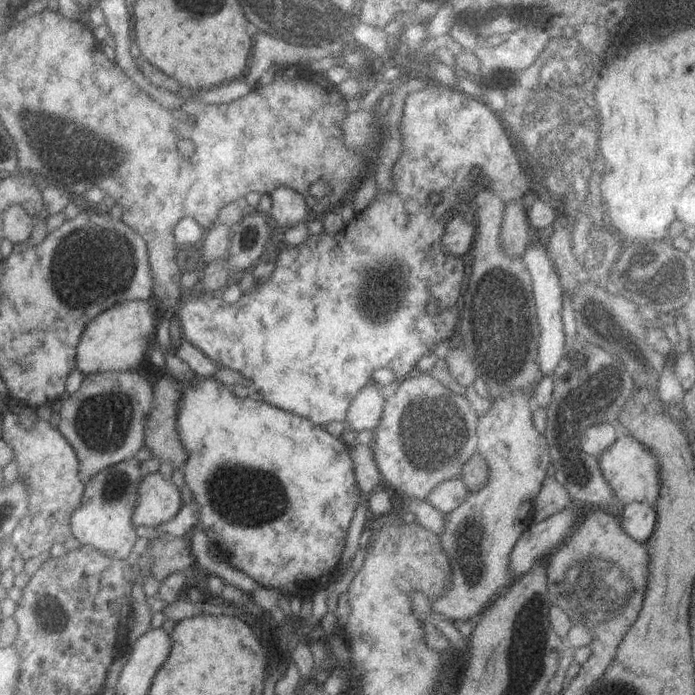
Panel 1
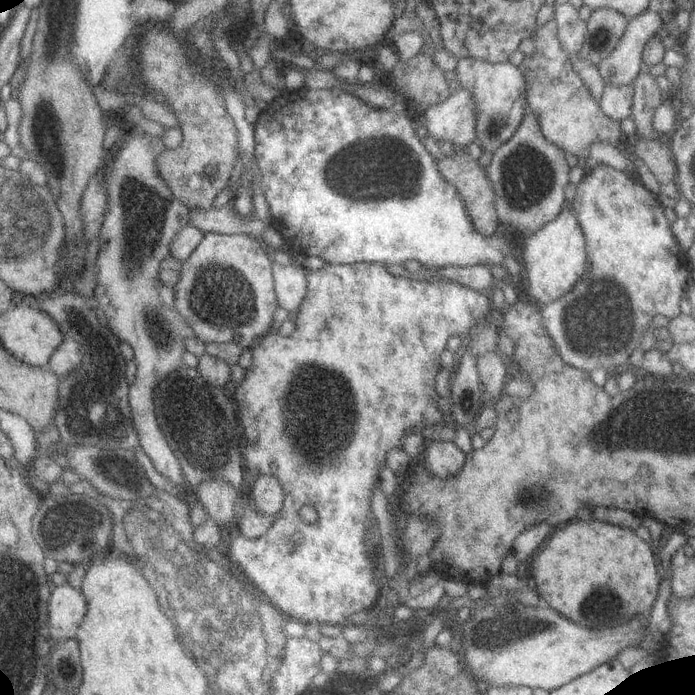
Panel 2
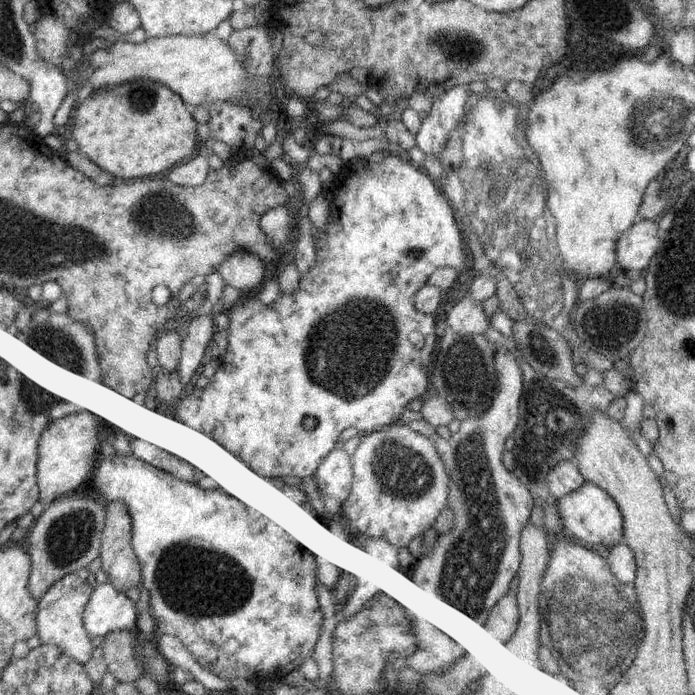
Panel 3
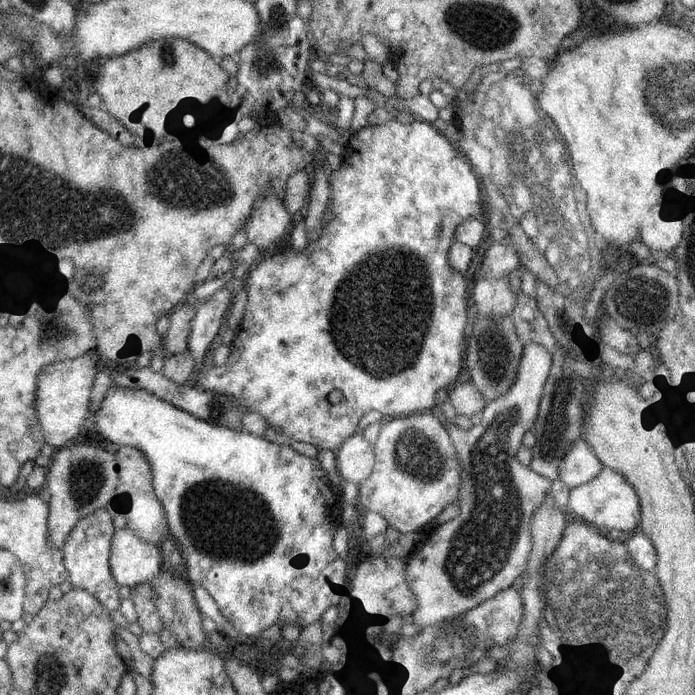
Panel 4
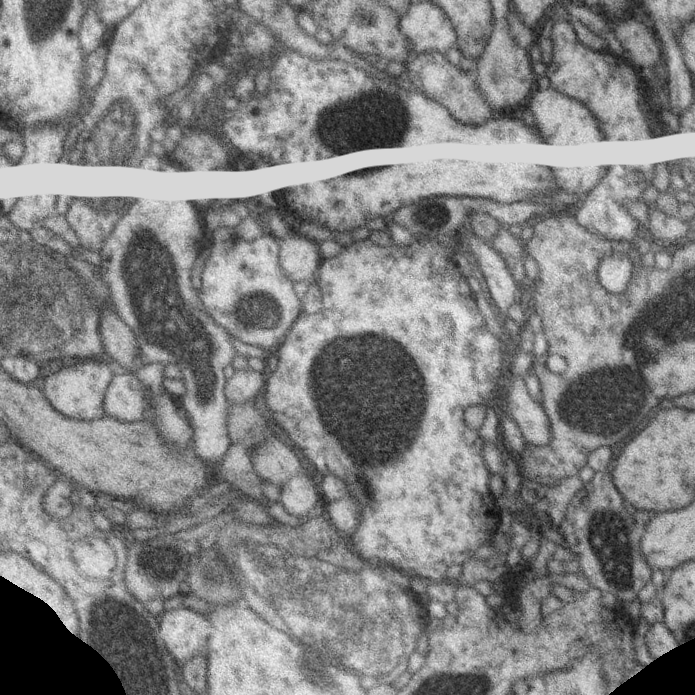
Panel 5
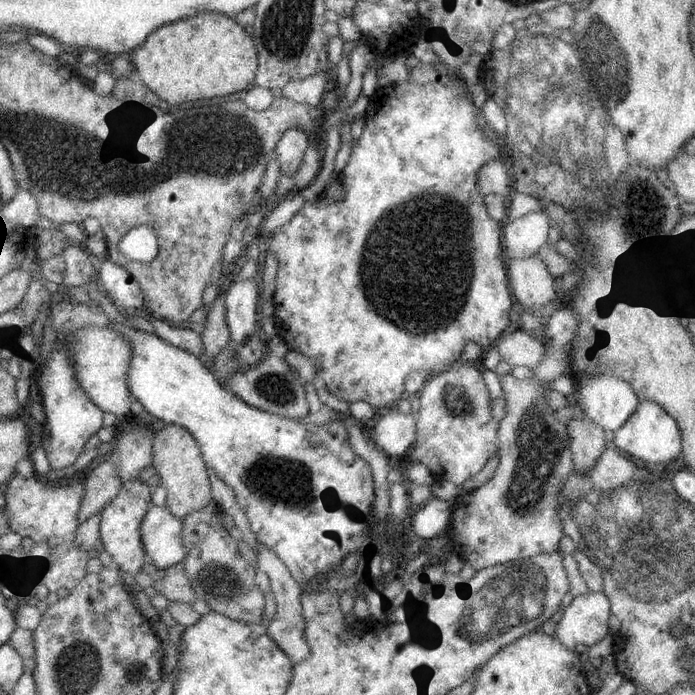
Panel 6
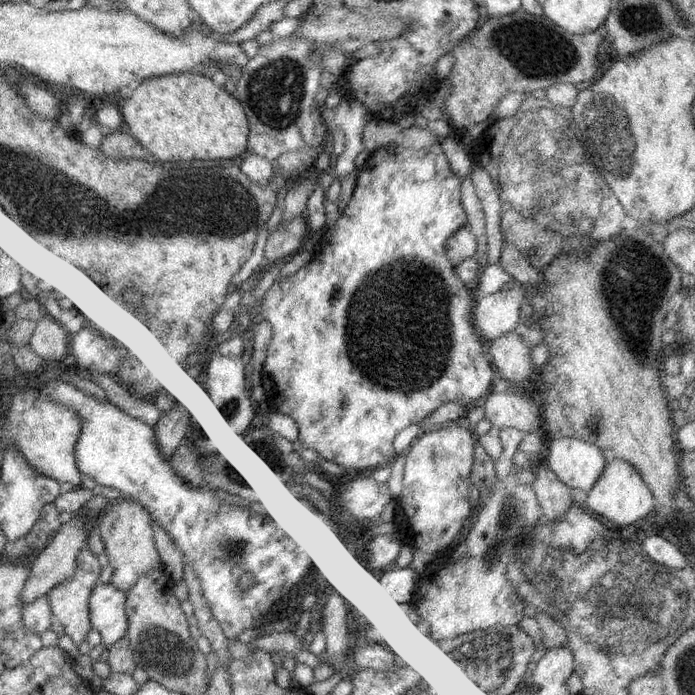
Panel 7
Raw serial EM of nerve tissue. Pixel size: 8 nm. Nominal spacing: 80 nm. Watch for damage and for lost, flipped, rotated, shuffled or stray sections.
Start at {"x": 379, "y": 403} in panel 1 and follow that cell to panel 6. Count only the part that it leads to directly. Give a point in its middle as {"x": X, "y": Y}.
{"x": 394, "y": 434}

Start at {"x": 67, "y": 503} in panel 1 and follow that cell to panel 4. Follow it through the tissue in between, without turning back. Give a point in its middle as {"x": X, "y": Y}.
{"x": 19, "y": 527}

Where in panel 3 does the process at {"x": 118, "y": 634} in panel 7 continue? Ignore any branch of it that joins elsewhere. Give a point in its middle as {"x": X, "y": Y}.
{"x": 108, "y": 609}

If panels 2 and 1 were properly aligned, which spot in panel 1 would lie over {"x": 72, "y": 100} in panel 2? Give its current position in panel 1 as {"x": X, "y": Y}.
{"x": 493, "y": 670}

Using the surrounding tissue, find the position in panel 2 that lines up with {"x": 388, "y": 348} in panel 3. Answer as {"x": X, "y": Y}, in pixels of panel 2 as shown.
{"x": 283, "y": 429}

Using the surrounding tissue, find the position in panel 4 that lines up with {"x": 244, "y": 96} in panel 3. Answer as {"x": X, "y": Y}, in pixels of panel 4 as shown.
{"x": 277, "y": 54}

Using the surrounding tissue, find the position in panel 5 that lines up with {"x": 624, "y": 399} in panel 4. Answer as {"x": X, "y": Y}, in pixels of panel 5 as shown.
{"x": 115, "y": 478}

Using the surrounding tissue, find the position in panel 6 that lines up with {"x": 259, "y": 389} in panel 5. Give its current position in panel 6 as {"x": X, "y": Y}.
{"x": 504, "y": 338}

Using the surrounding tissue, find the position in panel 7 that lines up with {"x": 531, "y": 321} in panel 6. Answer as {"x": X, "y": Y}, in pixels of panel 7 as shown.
{"x": 514, "y": 384}

